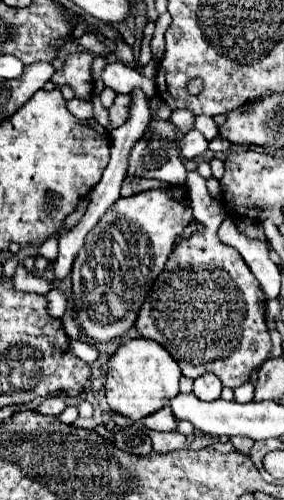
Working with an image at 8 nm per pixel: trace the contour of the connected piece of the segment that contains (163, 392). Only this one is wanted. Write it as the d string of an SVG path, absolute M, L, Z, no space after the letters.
M137 337L119 345L109 357L105 371L105 395L113 411L137 421L169 405L169 401L179 393L179 379L181 371L175 359L171 359L171 355L153 339Z

